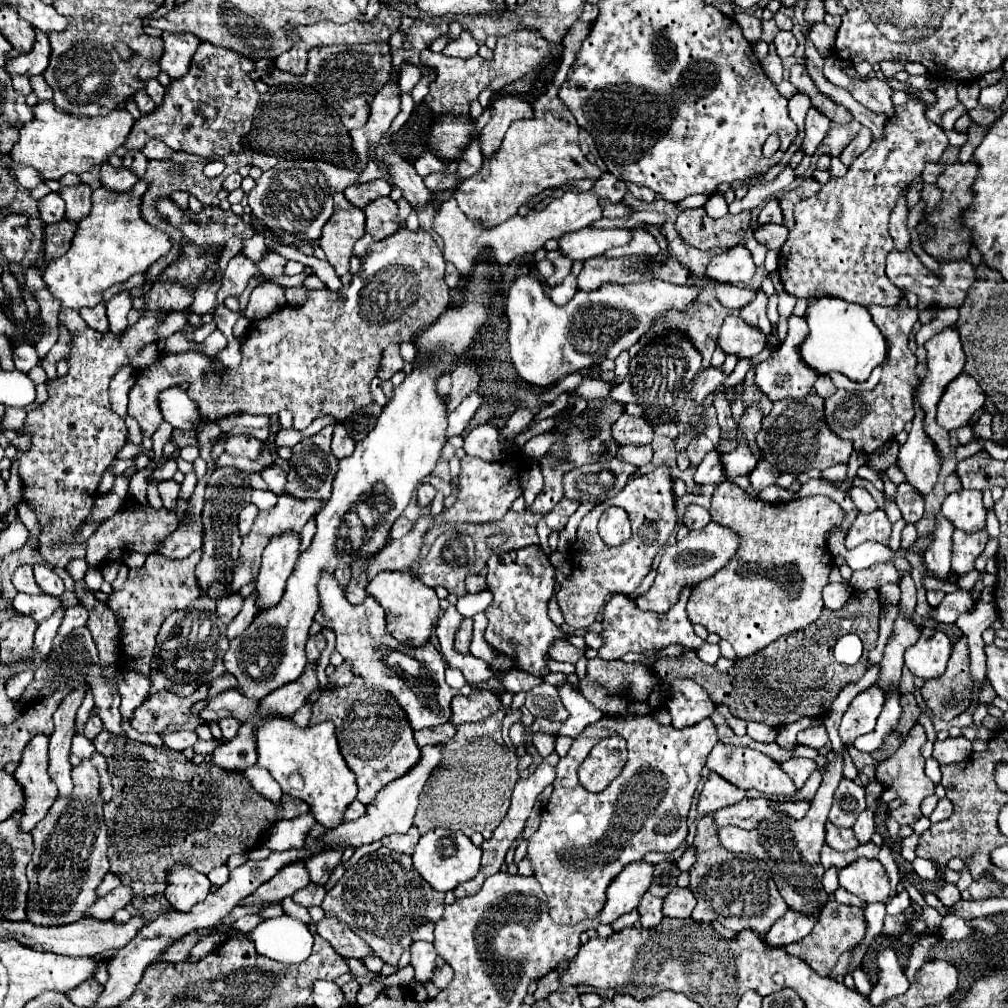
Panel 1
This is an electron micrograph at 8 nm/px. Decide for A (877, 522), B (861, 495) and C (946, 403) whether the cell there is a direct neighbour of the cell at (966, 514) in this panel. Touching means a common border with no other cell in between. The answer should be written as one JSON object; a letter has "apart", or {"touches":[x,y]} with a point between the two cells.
{"A":"apart","B":"apart","C":"apart"}

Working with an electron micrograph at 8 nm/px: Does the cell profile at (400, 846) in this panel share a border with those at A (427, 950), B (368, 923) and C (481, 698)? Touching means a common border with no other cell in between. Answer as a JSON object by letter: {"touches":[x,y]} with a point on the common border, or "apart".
{"A":"apart","B":{"touches":[396,851]},"C":"apart"}

